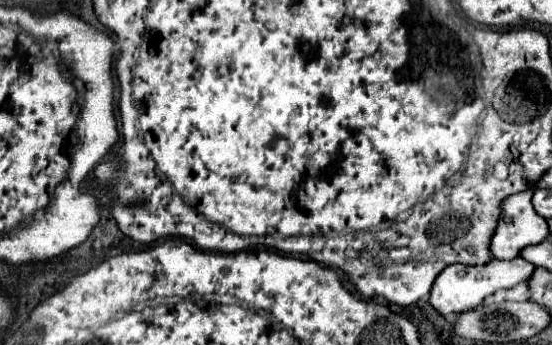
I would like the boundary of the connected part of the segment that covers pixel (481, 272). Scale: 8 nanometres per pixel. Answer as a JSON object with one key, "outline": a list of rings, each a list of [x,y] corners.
{"outline":[[[515,257],[511,261],[491,259],[481,267],[475,267],[475,265],[451,265],[451,267],[445,267],[439,273],[439,277],[435,279],[433,289],[429,293],[429,303],[445,317],[449,313],[469,311],[469,309],[475,309],[477,305],[481,305],[481,301],[485,297],[493,295],[497,289],[511,289],[517,283],[525,283],[531,277],[531,273],[533,273],[533,265],[529,265],[521,257]]]}

